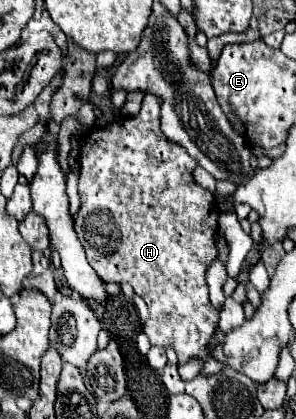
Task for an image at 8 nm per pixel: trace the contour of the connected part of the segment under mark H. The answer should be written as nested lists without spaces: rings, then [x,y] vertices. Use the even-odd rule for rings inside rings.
[[[146,93],[138,115],[124,117],[102,129],[94,129],[84,137],[84,145],[78,157],[78,193],[82,207],[76,215],[74,229],[96,275],[110,283],[130,283],[136,295],[144,299],[150,313],[148,321],[144,323],[144,333],[148,335],[150,343],[172,347],[180,365],[188,363],[190,359],[200,359],[200,375],[208,377],[222,371],[224,367],[208,349],[210,339],[218,327],[220,313],[210,305],[206,285],[206,271],[218,257],[214,235],[218,229],[216,219],[220,211],[214,203],[214,195],[200,187],[192,177],[192,169],[198,163],[186,153],[182,145],[168,141],[162,133],[158,125],[158,105],[162,105],[162,99],[158,95]]]

